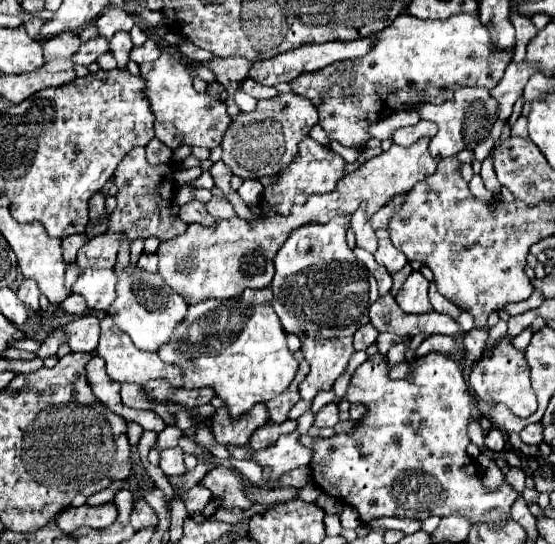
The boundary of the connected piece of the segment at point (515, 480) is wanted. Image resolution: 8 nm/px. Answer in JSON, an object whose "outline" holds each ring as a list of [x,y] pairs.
{"outline":[[[509,469],[505,479],[517,491],[517,495],[523,497],[523,491],[525,491],[525,473],[521,469]]]}

